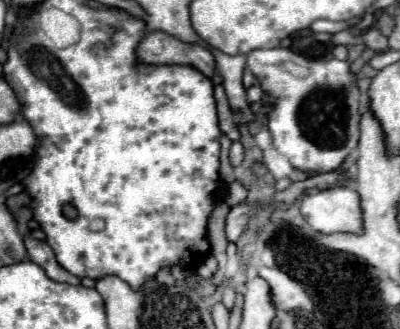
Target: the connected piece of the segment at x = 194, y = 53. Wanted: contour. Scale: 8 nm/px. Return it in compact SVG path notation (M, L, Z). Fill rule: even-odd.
M146 32L138 46L138 58L146 64L184 64L198 68L204 76L212 78L216 64L208 48L200 44L182 42L166 32Z

